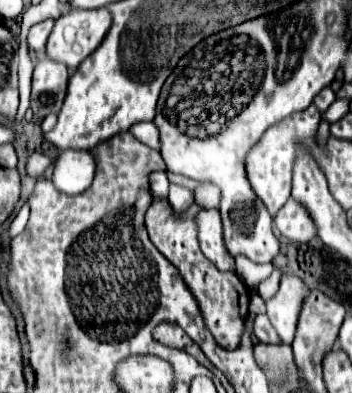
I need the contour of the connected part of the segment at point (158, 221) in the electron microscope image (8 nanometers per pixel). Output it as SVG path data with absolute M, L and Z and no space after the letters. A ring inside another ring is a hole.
M156 197L152 207L146 213L146 229L148 229L150 241L172 265L176 265L188 289L196 295L200 309L206 317L206 325L212 331L214 339L220 343L221 347L234 350L240 343L245 319L249 314L250 291L236 277L236 273L222 273L210 259L204 257L198 245L198 237L196 237L196 223L194 223L196 211L198 207L190 207L182 219L176 219L170 203Z

